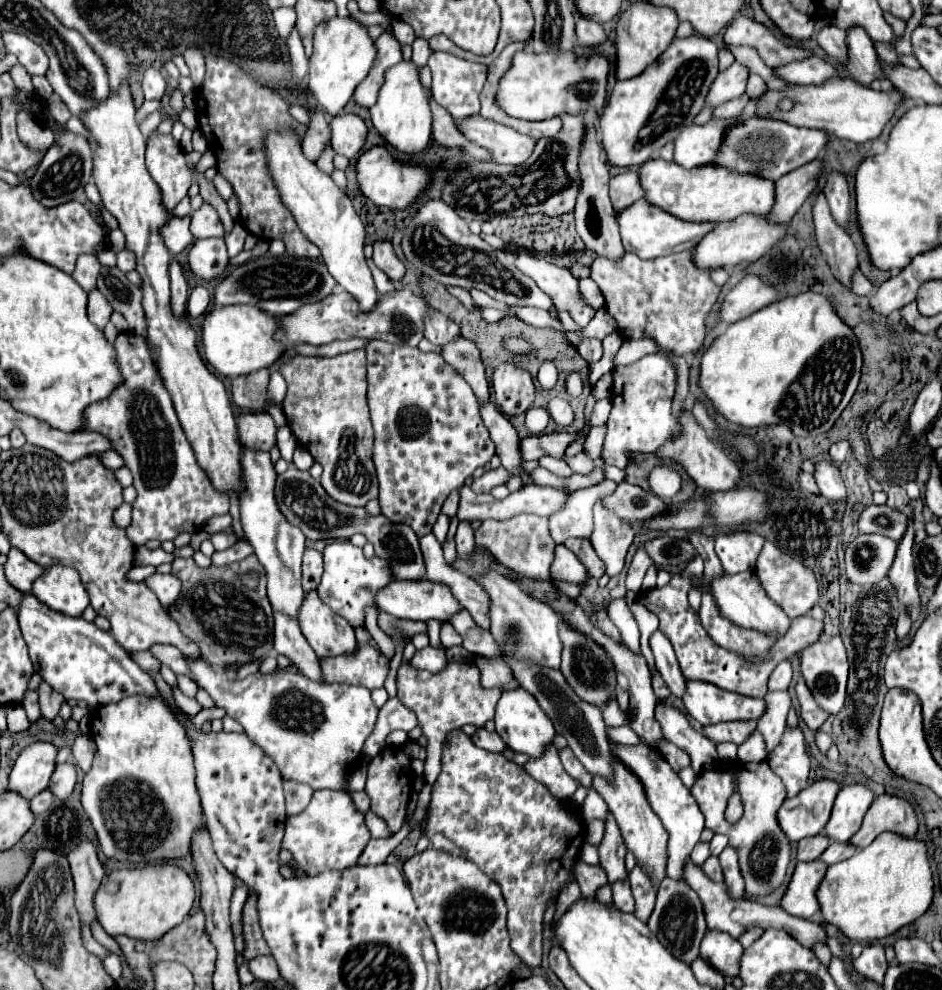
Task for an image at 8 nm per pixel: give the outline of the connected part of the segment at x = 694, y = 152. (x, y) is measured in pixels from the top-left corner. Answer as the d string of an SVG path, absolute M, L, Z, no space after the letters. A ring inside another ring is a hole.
M757 98L749 100L747 108L739 118L733 120L709 120L703 126L687 126L677 138L675 138L675 152L673 152L673 162L683 166L683 168L697 168L711 164L711 158L715 158L717 148L723 140L725 130L739 120L745 120L755 114L755 102Z

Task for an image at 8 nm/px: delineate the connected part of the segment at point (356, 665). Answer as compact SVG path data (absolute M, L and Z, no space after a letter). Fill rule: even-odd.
M359 646L355 654L321 660L325 682L357 684L367 690L381 688L389 672L389 658L385 658L373 646Z

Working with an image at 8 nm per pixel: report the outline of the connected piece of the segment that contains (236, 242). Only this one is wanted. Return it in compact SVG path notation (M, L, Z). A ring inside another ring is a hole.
M237 220L235 222L235 226L233 226L233 230L225 236L225 244L227 244L227 250L229 250L229 256L233 258L233 256L237 256L241 250L243 250L243 242L245 242L245 238L247 238L247 230L243 228L243 224Z

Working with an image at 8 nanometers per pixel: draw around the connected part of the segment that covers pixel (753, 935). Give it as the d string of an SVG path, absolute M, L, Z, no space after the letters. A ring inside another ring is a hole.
M755 926L755 928L747 928L747 930L745 930L745 932L739 936L741 946L743 946L743 948L751 946L751 944L753 944L753 942L755 942L755 940L757 940L757 938L763 934L763 932L765 932L765 930L761 930L759 926Z

